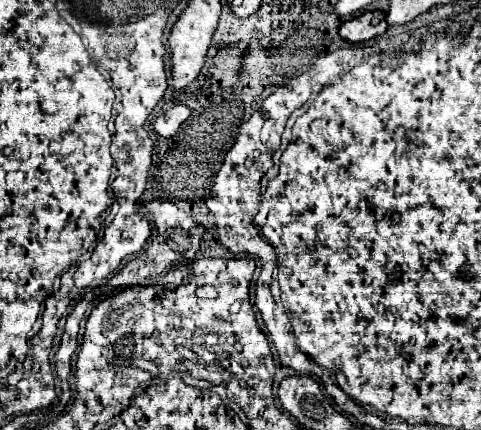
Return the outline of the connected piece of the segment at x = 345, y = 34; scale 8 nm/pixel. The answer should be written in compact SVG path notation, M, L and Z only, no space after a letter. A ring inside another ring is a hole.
M364 12L360 16L354 16L352 20L346 20L342 26L340 26L340 36L348 42L364 42L364 40L370 40L374 38L376 34L382 34L386 32L388 24L382 20L380 24L372 24L374 20L374 14L372 12Z

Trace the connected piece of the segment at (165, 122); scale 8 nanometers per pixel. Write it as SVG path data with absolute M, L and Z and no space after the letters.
M176 104L176 106L172 106L166 114L162 114L162 116L156 118L158 124L154 126L154 130L156 130L156 134L160 134L160 136L164 136L164 138L174 136L188 116L190 116L190 108L188 108L186 104Z

